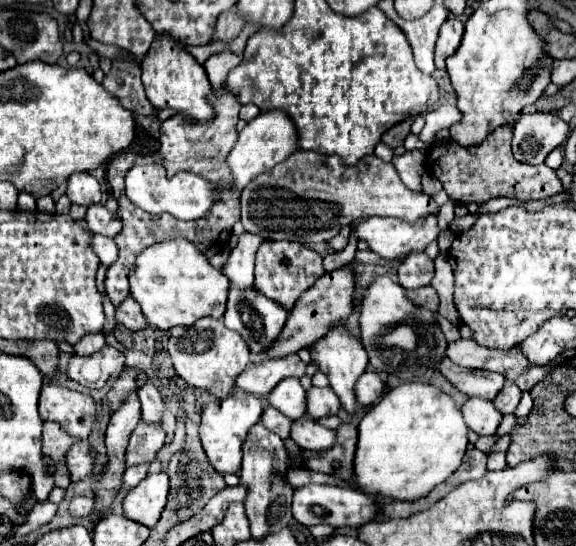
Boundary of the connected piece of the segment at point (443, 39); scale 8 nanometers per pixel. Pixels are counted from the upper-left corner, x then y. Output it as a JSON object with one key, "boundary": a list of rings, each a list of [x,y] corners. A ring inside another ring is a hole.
{"boundary":[[[449,16],[439,30],[437,48],[435,48],[435,66],[439,70],[445,70],[445,58],[459,48],[461,38],[463,38],[463,22],[457,20],[455,16]]]}

